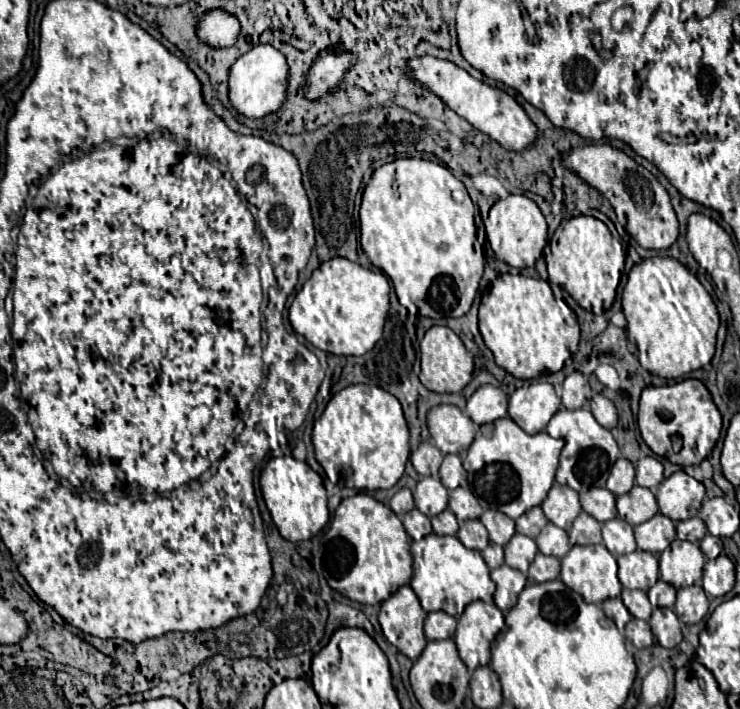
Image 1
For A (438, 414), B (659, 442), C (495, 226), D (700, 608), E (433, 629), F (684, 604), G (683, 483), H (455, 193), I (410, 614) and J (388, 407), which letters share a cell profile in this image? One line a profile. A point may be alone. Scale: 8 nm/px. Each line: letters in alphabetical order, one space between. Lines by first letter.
A
B
C
D F
E
G
H
I
J

